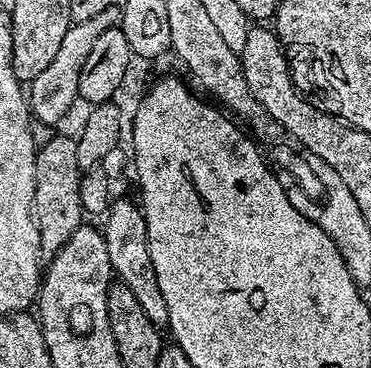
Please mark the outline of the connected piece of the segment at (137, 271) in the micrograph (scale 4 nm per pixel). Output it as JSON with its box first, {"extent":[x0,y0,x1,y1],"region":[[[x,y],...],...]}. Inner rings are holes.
{"extent":[101,200,169,327],"region":[[[134,200],[110,202],[110,208],[105,214],[101,232],[105,239],[105,247],[109,247],[109,263],[111,272],[117,278],[118,284],[129,287],[137,303],[154,325],[166,327],[169,323],[169,306],[165,304],[165,295],[161,295],[161,287],[157,287],[157,271],[153,271],[153,258],[149,256],[149,239],[147,224],[143,218],[143,210]]]}

